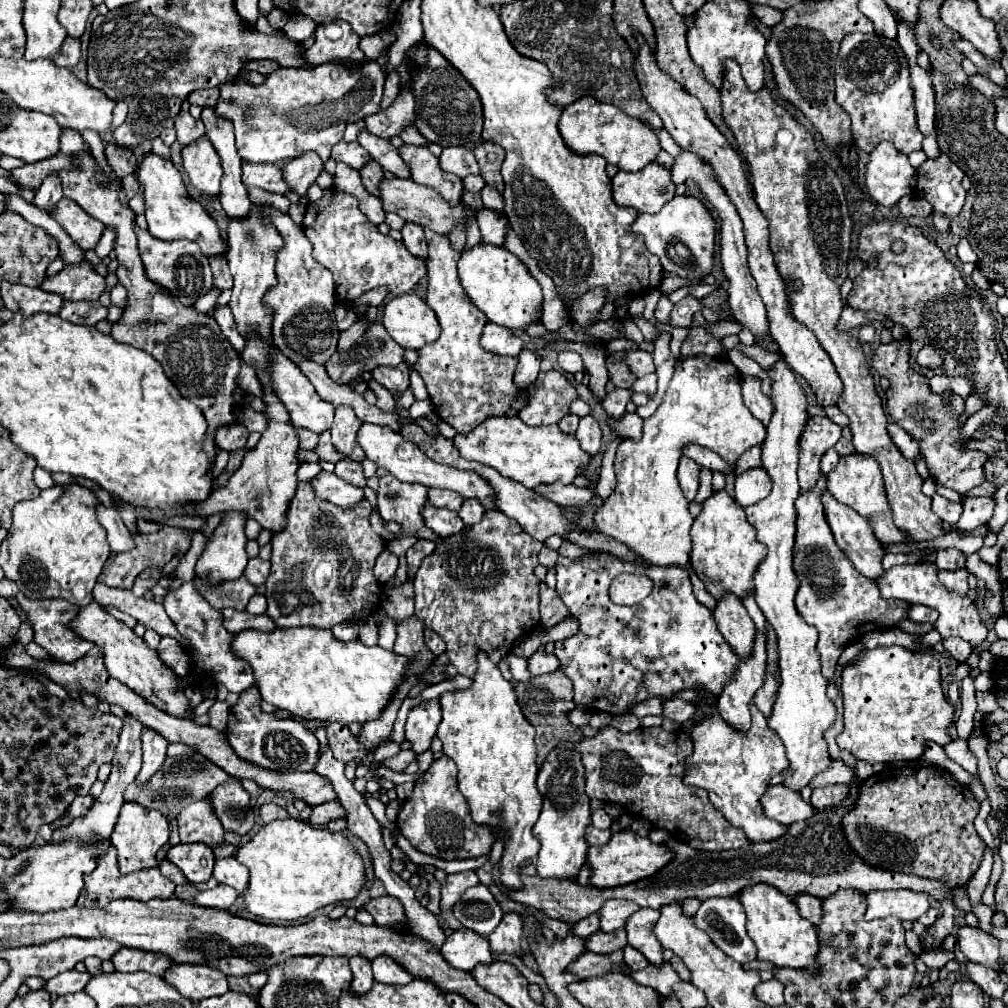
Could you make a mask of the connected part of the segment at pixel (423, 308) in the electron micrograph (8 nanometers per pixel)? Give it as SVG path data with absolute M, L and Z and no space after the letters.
M415 293L399 295L385 303L383 327L405 349L421 349L441 333L435 313Z

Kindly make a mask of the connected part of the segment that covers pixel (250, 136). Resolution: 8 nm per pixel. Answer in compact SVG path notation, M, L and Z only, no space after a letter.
M373 61L359 71L349 71L341 65L319 65L315 69L279 67L261 85L235 81L221 85L221 95L213 109L219 117L233 121L237 151L247 163L281 163L307 151L317 151L327 161L331 147L343 139L347 123L379 111L383 75L381 65Z

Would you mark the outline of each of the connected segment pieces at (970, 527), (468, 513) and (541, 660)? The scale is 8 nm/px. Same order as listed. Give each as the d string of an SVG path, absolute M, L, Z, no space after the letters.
M965 497L963 499L963 513L957 521L957 527L971 533L977 527L989 523L995 509L995 497Z
M467 499L463 503L463 507L459 509L459 517L463 519L465 525L475 525L479 523L479 519L483 517L483 505L479 503L479 499Z
M535 651L529 659L529 671L531 675L545 675L545 673L553 673L559 669L559 661L555 655L547 655L545 651Z

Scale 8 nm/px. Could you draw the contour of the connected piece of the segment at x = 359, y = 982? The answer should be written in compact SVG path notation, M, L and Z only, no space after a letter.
M351 957L349 959L349 967L353 971L353 981L351 981L353 993L357 993L357 995L367 993L371 989L371 983L373 983L371 961L363 959L363 957Z

